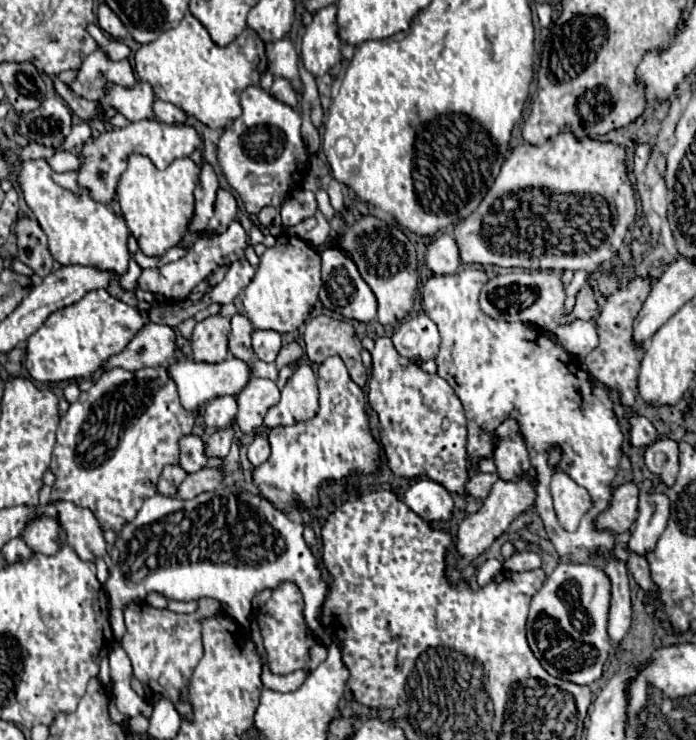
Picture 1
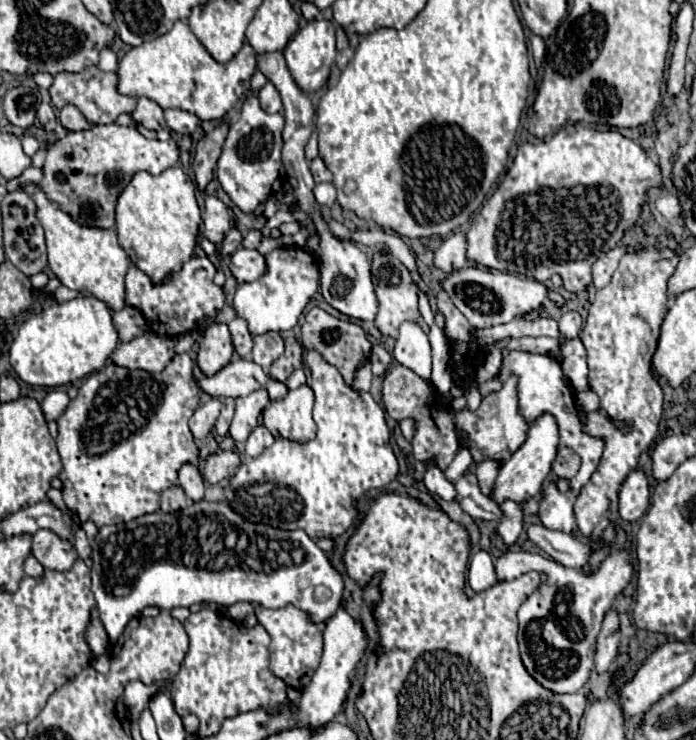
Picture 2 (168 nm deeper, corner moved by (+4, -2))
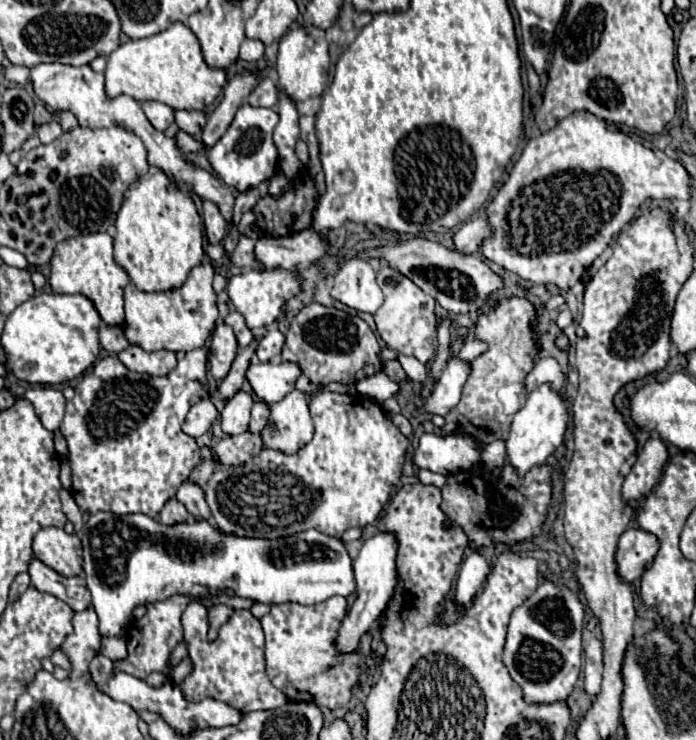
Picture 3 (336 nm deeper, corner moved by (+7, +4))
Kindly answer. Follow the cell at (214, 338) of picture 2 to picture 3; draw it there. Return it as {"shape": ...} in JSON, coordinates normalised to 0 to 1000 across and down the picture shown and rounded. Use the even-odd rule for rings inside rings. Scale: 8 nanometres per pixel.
{"shape":[[[315,436],[306,447],[300,464],[300,501],[309,512],[320,512],[329,504],[329,496],[341,480],[341,458],[335,445],[323,436]]]}

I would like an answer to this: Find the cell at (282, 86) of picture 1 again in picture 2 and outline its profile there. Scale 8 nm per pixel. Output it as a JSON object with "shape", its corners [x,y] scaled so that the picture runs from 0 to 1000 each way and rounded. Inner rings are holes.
{"shape":[[[382,109],[382,115],[371,123],[371,136],[382,153],[402,153],[405,150],[402,126],[397,123],[397,118],[388,109]]]}

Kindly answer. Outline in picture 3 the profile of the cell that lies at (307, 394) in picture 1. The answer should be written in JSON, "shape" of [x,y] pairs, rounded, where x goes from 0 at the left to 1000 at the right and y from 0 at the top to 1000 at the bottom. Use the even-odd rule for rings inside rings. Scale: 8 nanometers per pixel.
{"shape":[[[421,526],[401,545],[386,547],[386,572],[375,585],[378,601],[412,612],[430,609],[450,591],[450,566],[441,550],[441,534]]]}

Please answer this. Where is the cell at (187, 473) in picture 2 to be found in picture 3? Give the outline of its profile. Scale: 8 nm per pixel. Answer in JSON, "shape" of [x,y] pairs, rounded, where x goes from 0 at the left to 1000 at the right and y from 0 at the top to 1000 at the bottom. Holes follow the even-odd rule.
{"shape":[[[263,650],[260,658],[257,658],[257,664],[254,664],[254,674],[269,685],[269,691],[280,701],[303,701],[300,682],[295,677],[295,666],[292,666],[292,661],[289,661],[286,653]]]}

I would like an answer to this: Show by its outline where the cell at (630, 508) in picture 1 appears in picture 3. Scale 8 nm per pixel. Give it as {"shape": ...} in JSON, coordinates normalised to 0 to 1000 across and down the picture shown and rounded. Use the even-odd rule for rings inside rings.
{"shape":[[[935,591],[924,601],[924,609],[915,615],[915,626],[909,628],[907,639],[898,645],[895,674],[904,680],[930,672],[938,655],[947,650],[955,623],[958,623],[958,604],[947,591]]]}

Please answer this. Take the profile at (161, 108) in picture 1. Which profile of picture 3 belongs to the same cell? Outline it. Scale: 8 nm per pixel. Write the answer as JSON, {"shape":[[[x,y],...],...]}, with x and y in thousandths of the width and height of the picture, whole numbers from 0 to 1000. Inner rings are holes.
{"shape":[[[251,150],[251,166],[260,177],[272,182],[283,182],[292,174],[295,153],[292,150]]]}

